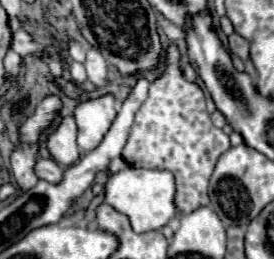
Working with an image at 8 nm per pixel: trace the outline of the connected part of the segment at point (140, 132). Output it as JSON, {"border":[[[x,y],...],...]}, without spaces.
{"border":[[[175,46],[167,50],[167,70],[151,84],[147,100],[135,114],[129,140],[123,148],[123,158],[133,168],[169,170],[177,180],[177,208],[179,214],[191,214],[209,204],[209,178],[223,152],[231,148],[229,136],[211,124],[205,108],[203,90],[187,82],[179,68],[179,52]]]}

